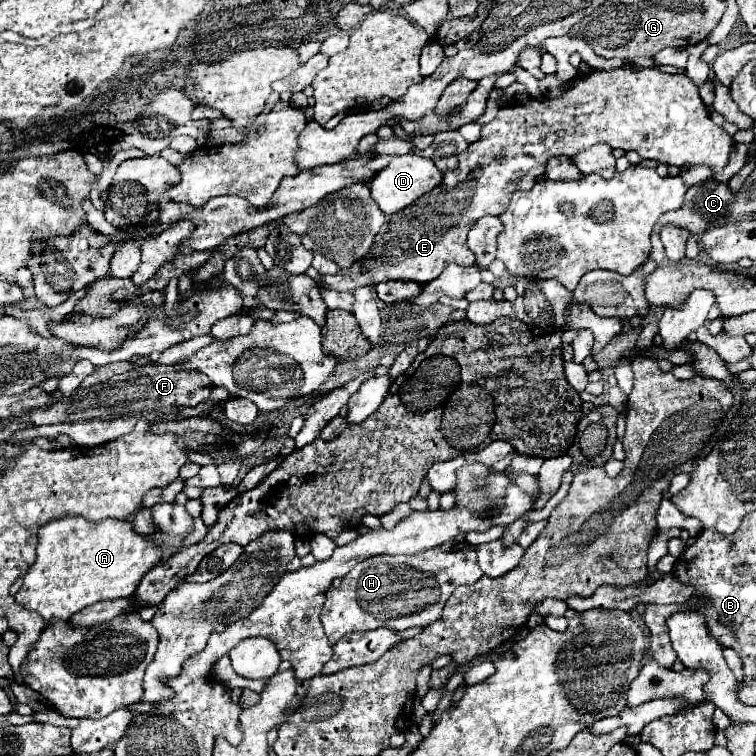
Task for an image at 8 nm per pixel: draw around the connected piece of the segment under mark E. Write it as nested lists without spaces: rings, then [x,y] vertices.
[[[658,69],[594,71],[586,77],[572,79],[568,89],[556,99],[530,97],[528,107],[520,103],[502,107],[494,121],[482,125],[482,137],[460,153],[458,167],[454,171],[444,172],[444,179],[438,187],[414,201],[410,207],[394,213],[392,219],[380,227],[366,259],[356,261],[356,265],[340,271],[338,275],[324,275],[320,285],[340,293],[354,293],[358,287],[374,287],[392,279],[428,283],[436,279],[450,263],[474,265],[474,253],[466,245],[466,233],[470,227],[484,215],[502,215],[514,189],[532,189],[534,181],[544,175],[546,161],[552,155],[574,157],[596,143],[608,143],[612,149],[632,149],[644,159],[654,159],[666,165],[708,165],[714,175],[722,173],[734,149],[734,139],[720,125],[712,123],[710,111],[700,99],[696,85],[686,75],[672,75]]]

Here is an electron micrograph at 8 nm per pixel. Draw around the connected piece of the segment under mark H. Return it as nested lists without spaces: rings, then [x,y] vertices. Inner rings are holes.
[[[440,547],[426,549],[416,555],[378,555],[358,563],[340,587],[326,591],[326,603],[320,613],[322,627],[330,645],[350,631],[370,631],[388,627],[394,631],[410,627],[426,627],[442,615],[442,607],[452,591],[460,585],[470,585],[482,577],[474,547],[458,551],[442,551]]]

